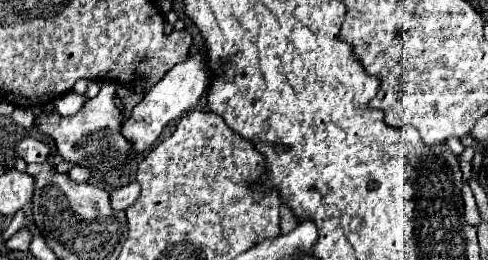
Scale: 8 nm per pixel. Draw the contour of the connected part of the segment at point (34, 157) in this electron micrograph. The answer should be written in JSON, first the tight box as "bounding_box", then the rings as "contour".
{"bounding_box":[16,137,50,163],"contour":[[[24,137],[16,145],[16,155],[20,155],[26,163],[44,163],[48,159],[48,153],[50,153],[50,145],[34,137]]]}

